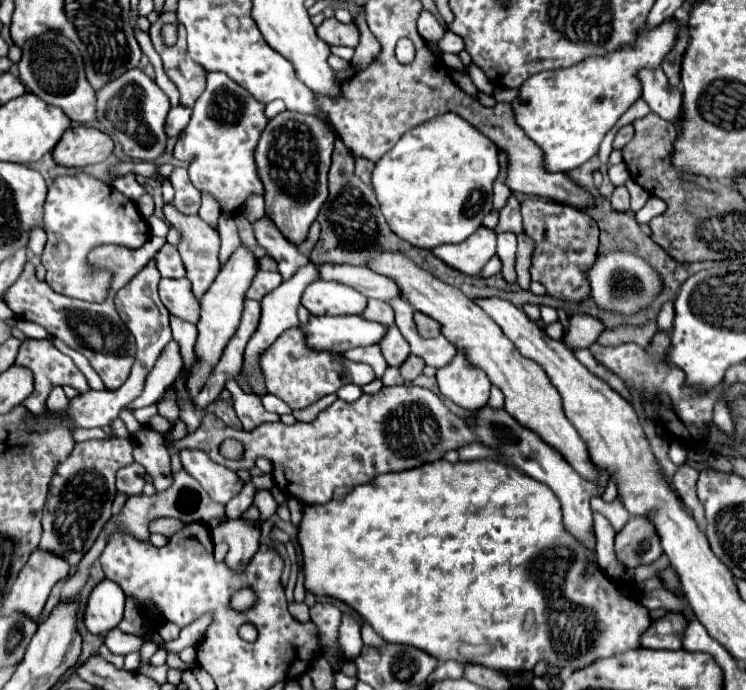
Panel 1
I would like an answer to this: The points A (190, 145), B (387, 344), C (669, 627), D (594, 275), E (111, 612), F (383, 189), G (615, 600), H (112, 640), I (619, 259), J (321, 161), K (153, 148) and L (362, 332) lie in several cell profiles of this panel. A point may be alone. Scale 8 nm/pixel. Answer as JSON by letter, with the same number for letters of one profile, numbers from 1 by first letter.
{"A":1,"B":2,"C":3,"D":4,"E":5,"F":6,"G":7,"H":8,"I":4,"J":9,"K":10,"L":11}

